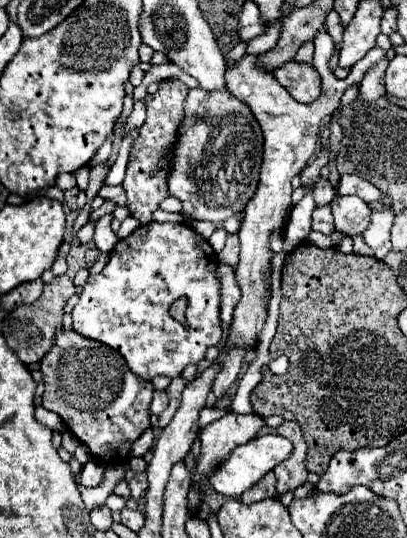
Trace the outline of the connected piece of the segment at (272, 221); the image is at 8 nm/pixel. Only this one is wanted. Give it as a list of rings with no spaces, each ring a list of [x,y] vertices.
[[[318,30],[312,38],[316,50],[312,64],[320,74],[321,94],[318,100],[312,104],[302,104],[296,102],[290,92],[278,84],[278,80],[258,62],[258,56],[246,54],[236,62],[226,64],[226,84],[232,96],[242,100],[258,120],[262,134],[264,134],[264,162],[262,162],[262,172],[260,172],[260,184],[254,194],[254,198],[246,204],[244,208],[244,218],[242,218],[242,228],[238,232],[240,236],[240,262],[236,268],[236,282],[242,290],[242,298],[234,310],[234,320],[230,324],[230,334],[226,338],[226,344],[222,346],[220,352],[230,352],[234,348],[240,350],[250,350],[256,346],[264,324],[266,324],[266,308],[270,300],[270,288],[268,288],[268,278],[270,278],[270,234],[276,228],[284,228],[288,218],[290,218],[290,208],[292,208],[292,178],[302,172],[302,168],[308,164],[312,154],[316,152],[316,140],[318,140],[318,130],[320,124],[326,116],[330,116],[338,106],[342,92],[350,86],[350,80],[338,80],[329,69],[329,60],[332,56],[332,36],[328,30]]]

